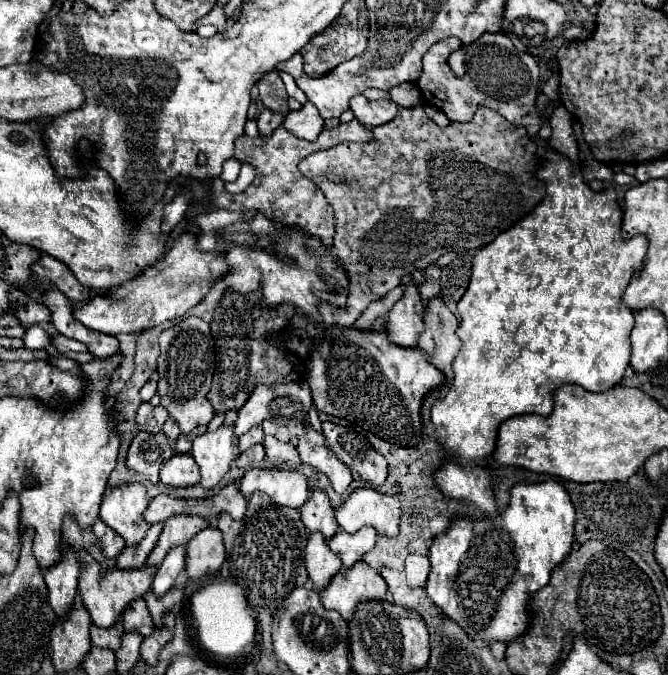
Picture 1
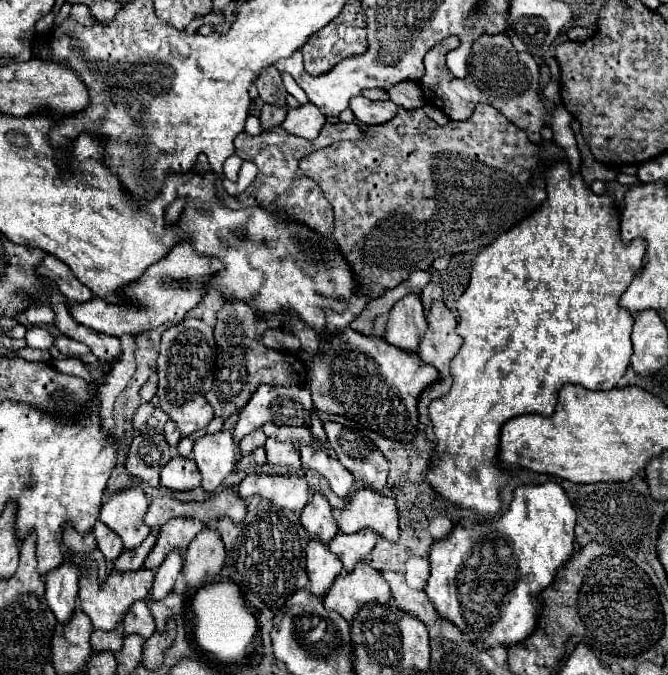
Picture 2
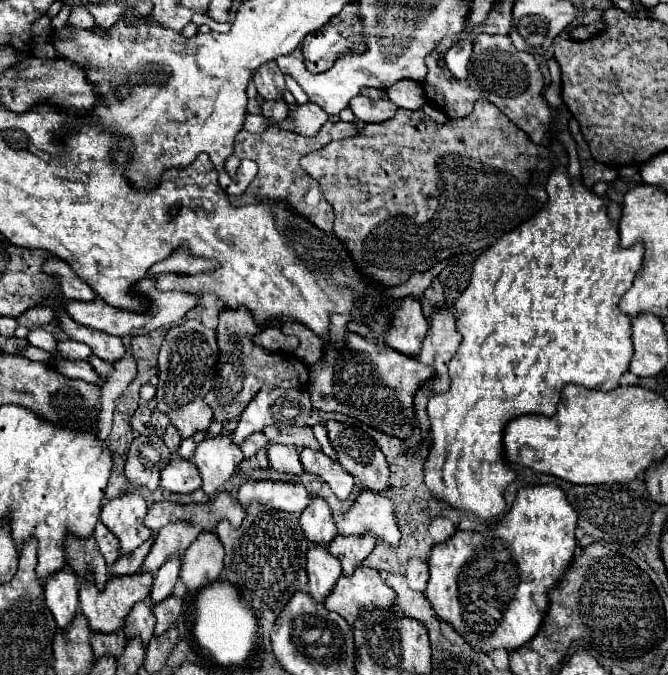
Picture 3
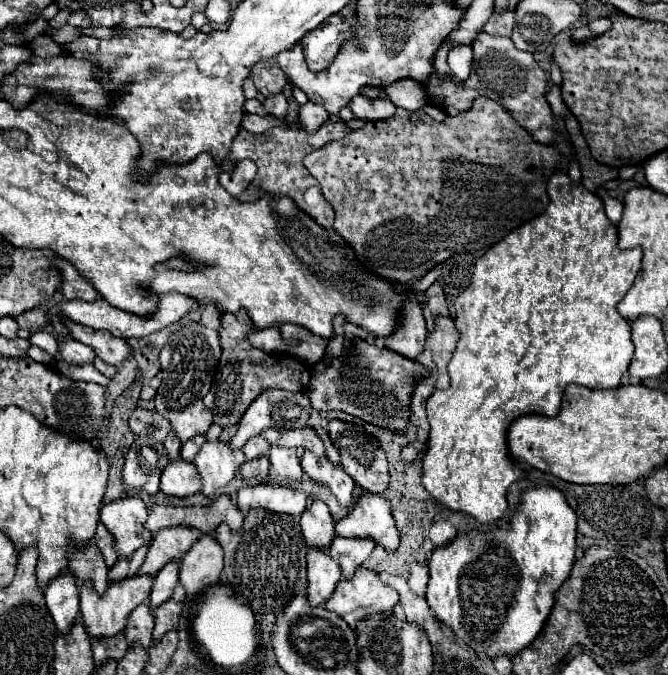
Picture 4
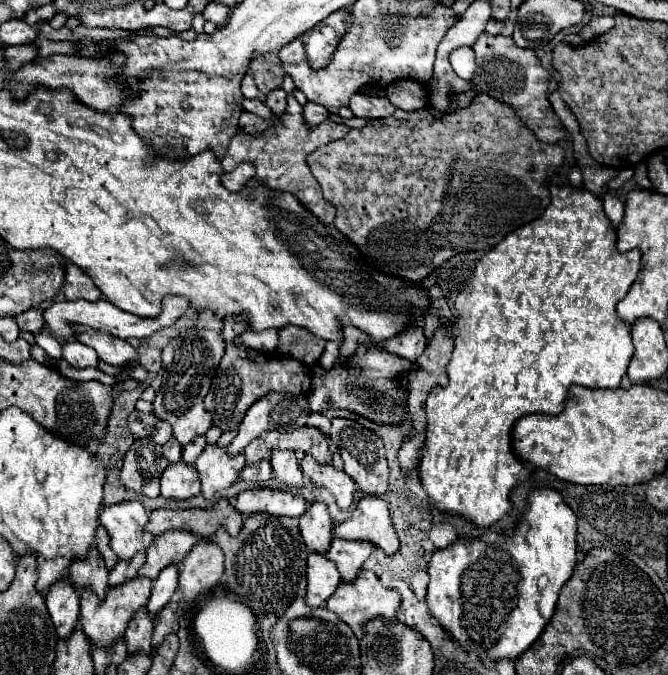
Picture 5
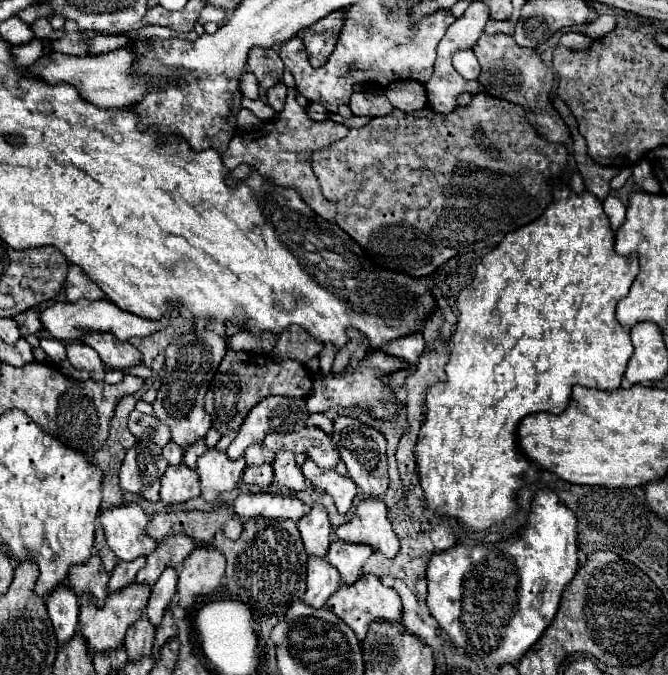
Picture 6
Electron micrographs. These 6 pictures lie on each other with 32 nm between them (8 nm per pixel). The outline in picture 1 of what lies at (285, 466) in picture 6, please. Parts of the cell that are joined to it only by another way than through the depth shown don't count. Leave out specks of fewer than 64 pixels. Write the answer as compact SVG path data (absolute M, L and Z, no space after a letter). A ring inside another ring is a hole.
M266 436L264 440L264 450L266 450L266 458L280 466L280 464L286 464L286 466L294 466L298 468L300 466L300 456L298 456L298 450L294 444L286 444L286 442L278 442L276 438L272 436Z

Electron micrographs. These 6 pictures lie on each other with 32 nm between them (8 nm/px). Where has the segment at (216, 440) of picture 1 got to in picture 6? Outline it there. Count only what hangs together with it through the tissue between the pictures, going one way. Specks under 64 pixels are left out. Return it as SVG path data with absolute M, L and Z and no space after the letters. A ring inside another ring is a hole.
M216 448L206 450L198 458L198 476L202 486L202 498L206 502L214 502L222 492L232 492L242 480L242 472L246 470L246 460L228 460L226 452L218 452Z

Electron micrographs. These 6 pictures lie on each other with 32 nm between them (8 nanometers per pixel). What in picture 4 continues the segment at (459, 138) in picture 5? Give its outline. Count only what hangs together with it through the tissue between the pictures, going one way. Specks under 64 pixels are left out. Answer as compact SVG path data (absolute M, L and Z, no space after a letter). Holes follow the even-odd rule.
M478 96L478 100L474 100L472 108L466 112L460 112L458 116L446 116L446 120L436 122L432 116L428 116L424 110L396 110L394 116L390 116L390 120L376 120L376 122L366 122L364 128L360 130L352 130L348 136L344 136L342 140L330 142L322 148L318 148L316 152L312 152L310 156L304 158L304 166L310 170L310 174L320 182L322 194L324 198L332 204L334 212L336 212L336 220L334 220L334 230L338 230L338 234L356 250L358 256L366 258L370 264L370 270L376 272L378 276L384 276L392 282L412 282L418 280L422 276L426 276L434 266L446 262L450 256L458 254L458 252L476 252L476 250L488 250L494 244L498 244L508 232L520 228L522 224L530 222L532 218L542 214L542 200L544 200L544 210L550 202L548 198L548 180L552 178L552 174L558 168L560 162L560 152L554 146L548 144L538 144L530 132L526 132L514 118L512 114L502 108L498 102L490 100L488 96Z

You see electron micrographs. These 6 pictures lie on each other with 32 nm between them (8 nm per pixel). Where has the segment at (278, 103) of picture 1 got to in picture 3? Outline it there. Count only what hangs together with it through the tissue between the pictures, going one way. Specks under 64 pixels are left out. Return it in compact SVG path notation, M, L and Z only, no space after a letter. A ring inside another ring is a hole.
M270 60L266 64L262 64L262 68L258 68L252 76L256 88L258 88L258 94L266 100L274 100L274 98L280 98L286 90L286 84L284 84L284 74L282 70L278 68L276 60Z

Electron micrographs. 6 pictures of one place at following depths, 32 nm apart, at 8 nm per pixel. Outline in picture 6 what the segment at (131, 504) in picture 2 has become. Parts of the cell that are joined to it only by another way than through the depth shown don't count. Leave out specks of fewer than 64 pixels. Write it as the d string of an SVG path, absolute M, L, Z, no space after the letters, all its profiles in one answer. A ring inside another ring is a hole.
M136 504L110 508L100 514L100 526L106 536L106 544L118 556L118 560L132 562L140 556L150 556L156 542L146 534L148 516Z

